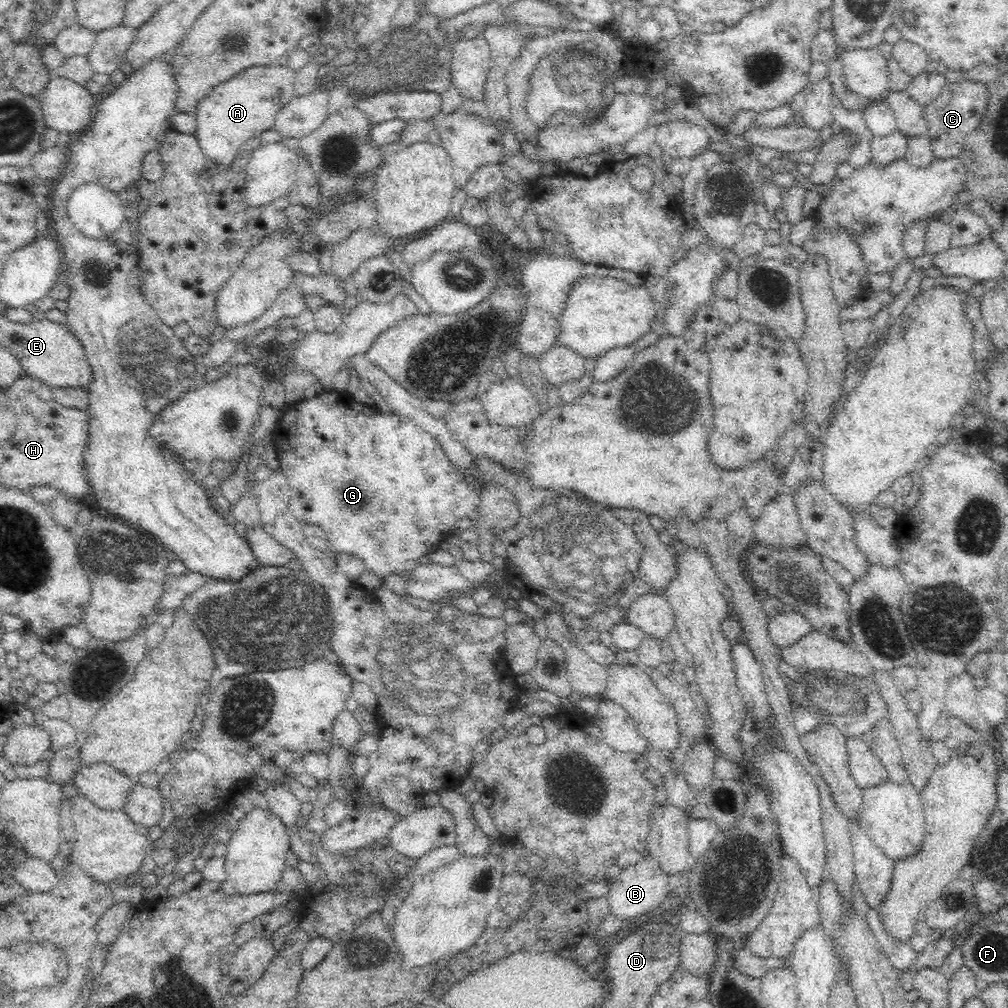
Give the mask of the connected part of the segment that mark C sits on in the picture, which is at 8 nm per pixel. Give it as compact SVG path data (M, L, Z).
M978 81L947 82L938 99L923 108L924 121L928 123L931 147L936 159L958 157L965 146L965 138L981 125L988 102L987 84Z

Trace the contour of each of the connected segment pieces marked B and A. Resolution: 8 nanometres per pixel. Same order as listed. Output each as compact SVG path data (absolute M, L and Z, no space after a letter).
M646 854L643 859L636 864L630 864L620 871L620 874L610 880L607 899L610 907L610 914L621 921L646 915L658 906L666 906L668 893L668 878L666 873L662 873L660 865L654 857Z
M272 64L244 69L220 84L216 84L200 102L193 115L196 118L194 135L202 153L218 165L230 164L241 154L243 144L256 139L264 130L273 129L276 114L295 96L295 71L287 66Z

